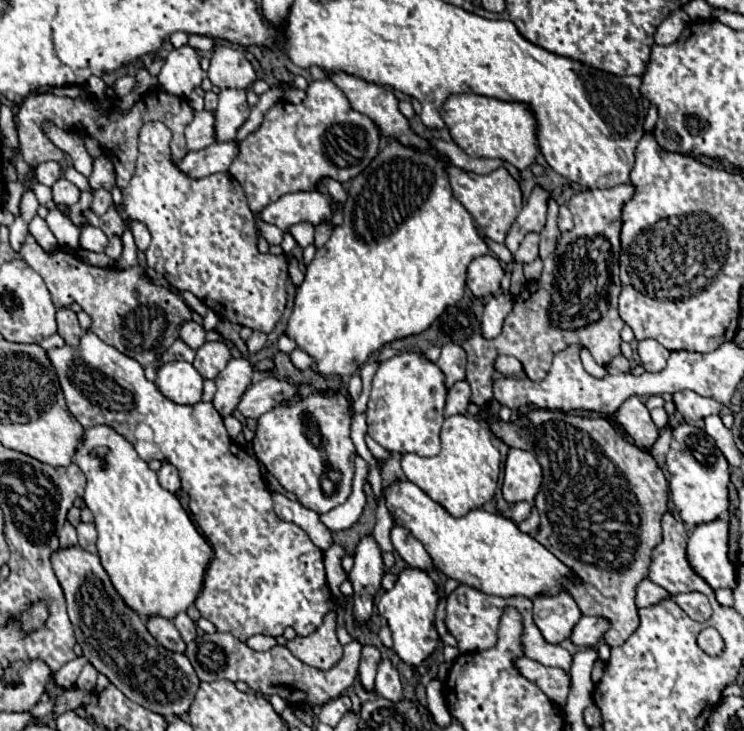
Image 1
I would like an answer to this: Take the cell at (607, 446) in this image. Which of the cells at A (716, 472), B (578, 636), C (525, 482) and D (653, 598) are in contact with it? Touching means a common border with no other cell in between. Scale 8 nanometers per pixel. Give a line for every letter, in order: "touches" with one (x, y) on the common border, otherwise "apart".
A: touches (668, 488)
B: touches (604, 618)
C: touches (538, 462)
D: touches (636, 591)

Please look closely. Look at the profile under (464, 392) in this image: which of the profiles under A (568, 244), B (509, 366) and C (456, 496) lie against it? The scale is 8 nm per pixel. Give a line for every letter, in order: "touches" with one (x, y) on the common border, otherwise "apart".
A: touches (470, 389)
B: apart
C: touches (455, 414)

